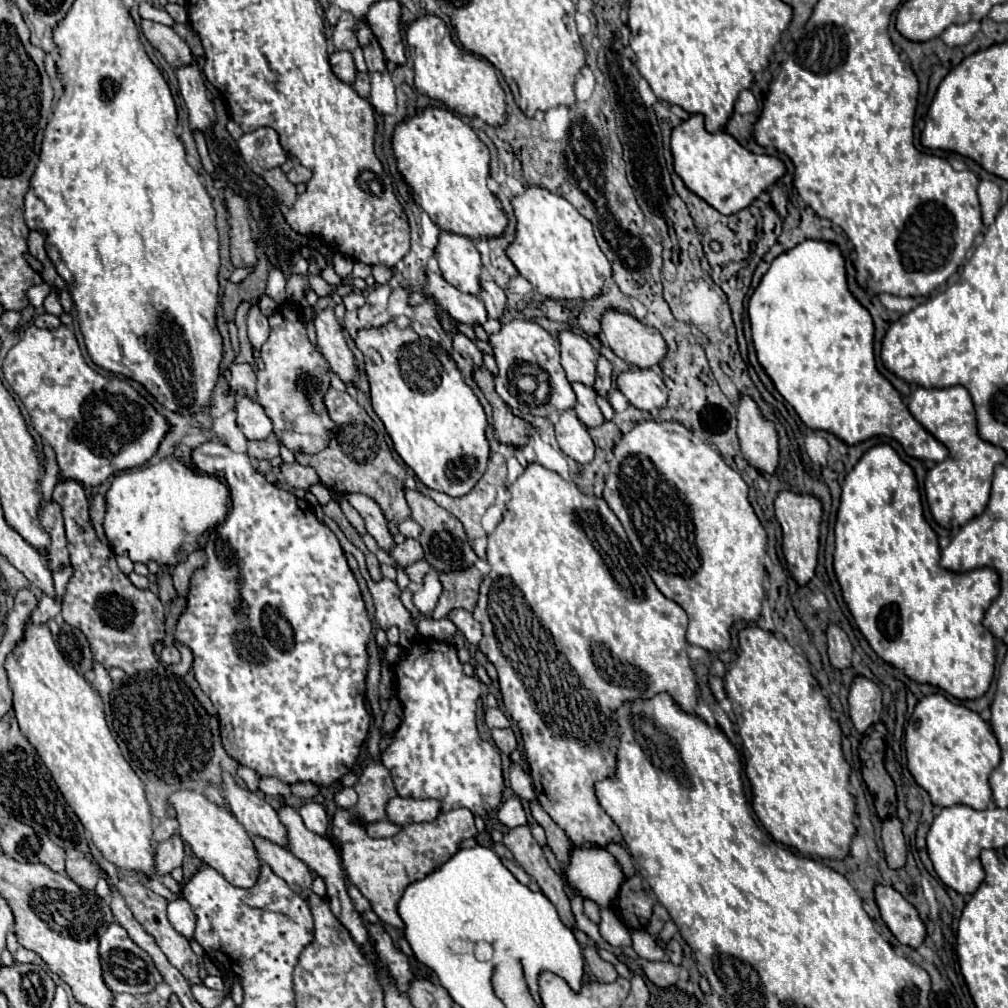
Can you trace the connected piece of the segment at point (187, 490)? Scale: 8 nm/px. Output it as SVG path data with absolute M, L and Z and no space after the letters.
M166 458L166 460L160 460L158 464L154 464L154 466L150 466L150 468L141 468L137 467L134 469L124 470L118 473L118 476L114 476L114 480L112 480L112 486L108 488L108 492L106 492L106 516L104 516L104 534L106 534L106 540L112 544L112 548L114 548L114 552L116 554L124 554L124 556L128 556L132 562L142 562L142 564L146 564L148 560L156 560L158 564L162 564L162 566L176 566L182 558L186 558L186 554L190 552L190 550L198 550L198 536L202 534L202 532L206 532L208 528L214 528L216 524L220 524L224 518L226 518L226 512L228 512L228 504L230 504L230 496L228 496L228 490L226 490L226 486L218 480L218 478L214 478L214 476L208 476L208 474L200 474L200 472L194 472L192 468L188 468L188 466L184 466L180 460L176 460L176 458Z

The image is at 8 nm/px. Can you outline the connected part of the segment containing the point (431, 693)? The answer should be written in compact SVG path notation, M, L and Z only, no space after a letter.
M428 640L428 648L422 646L416 654L406 654L394 666L398 682L398 700L402 702L404 714L400 728L392 744L382 754L382 764L390 770L394 786L400 796L410 798L436 798L442 802L442 810L468 808L476 816L498 808L504 790L502 766L498 750L482 740L476 730L476 700L480 696L480 680L466 676L456 656L456 648L446 642Z

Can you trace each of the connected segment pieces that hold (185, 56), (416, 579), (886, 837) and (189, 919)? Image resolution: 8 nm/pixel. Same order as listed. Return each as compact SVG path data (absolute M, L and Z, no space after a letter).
M144 20L142 22L142 34L146 36L146 40L158 52L164 54L164 58L172 64L172 68L182 66L182 64L188 64L188 62L194 60L192 54L190 54L190 48L186 46L186 42L172 28L168 28L164 24Z
M422 559L407 566L405 572L412 583L421 584L424 575L428 573L431 568L430 564L425 559Z
M892 818L882 824L882 844L884 856L892 870L898 870L906 864L906 844L902 836L902 824L898 818Z
M176 898L168 902L168 920L174 926L174 930L180 932L184 938L194 938L196 918L190 904L184 898Z

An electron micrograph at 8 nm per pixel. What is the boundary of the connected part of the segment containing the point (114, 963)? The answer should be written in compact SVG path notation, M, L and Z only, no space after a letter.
M110 924L108 930L100 936L100 964L102 964L102 976L106 980L106 986L112 992L130 992L130 994L144 994L154 990L158 984L162 984L162 976L158 974L156 966L152 964L150 956L138 948L126 934L126 930L120 924Z

